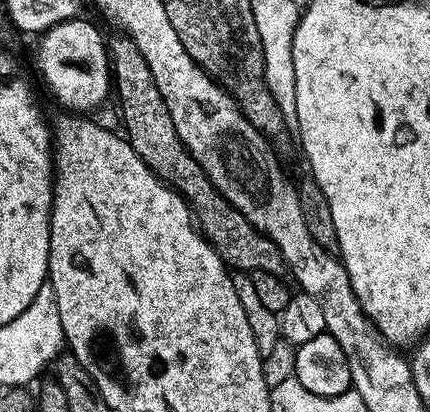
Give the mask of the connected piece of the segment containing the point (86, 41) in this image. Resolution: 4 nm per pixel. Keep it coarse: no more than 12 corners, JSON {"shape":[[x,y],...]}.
{"shape":[[94,24],[41,33],[38,68],[66,104],[112,88],[108,44]]}

